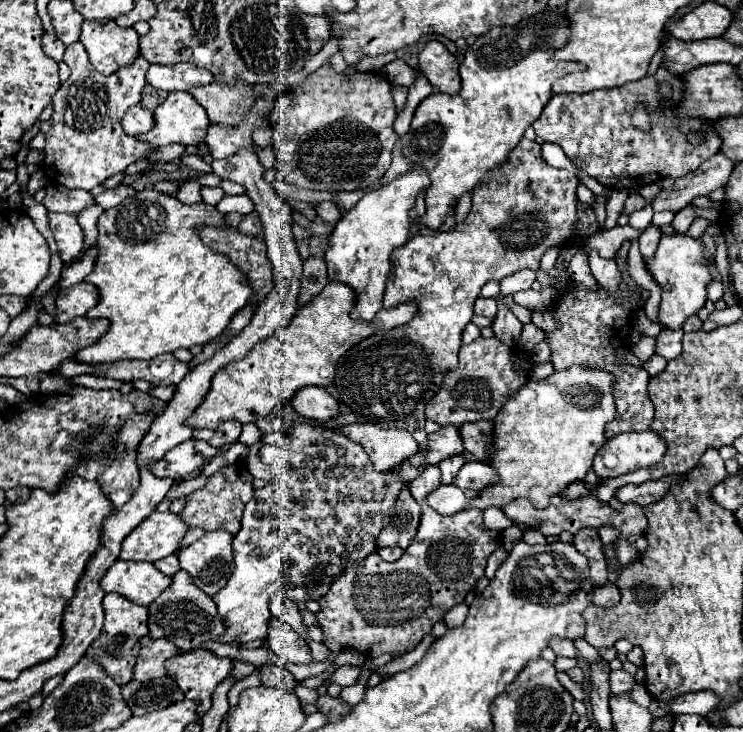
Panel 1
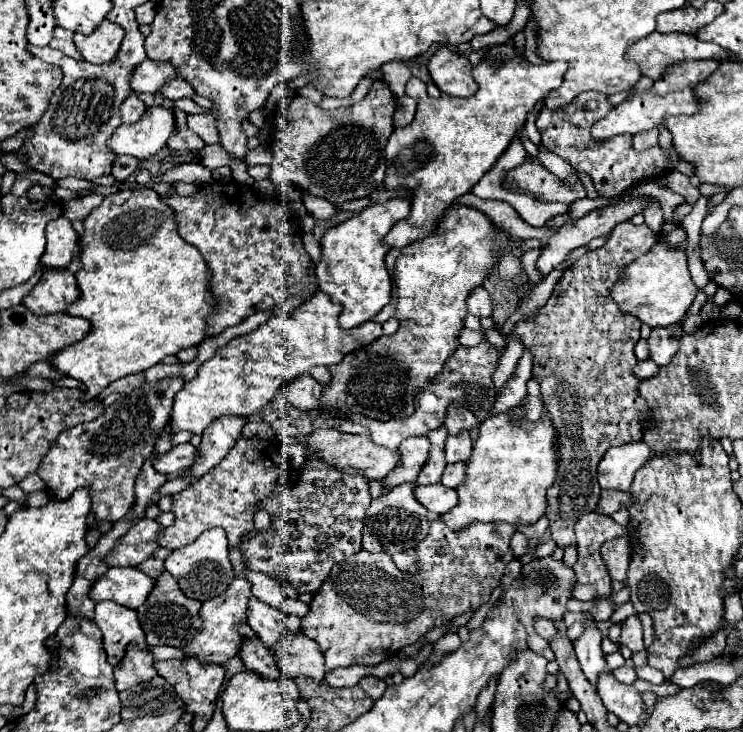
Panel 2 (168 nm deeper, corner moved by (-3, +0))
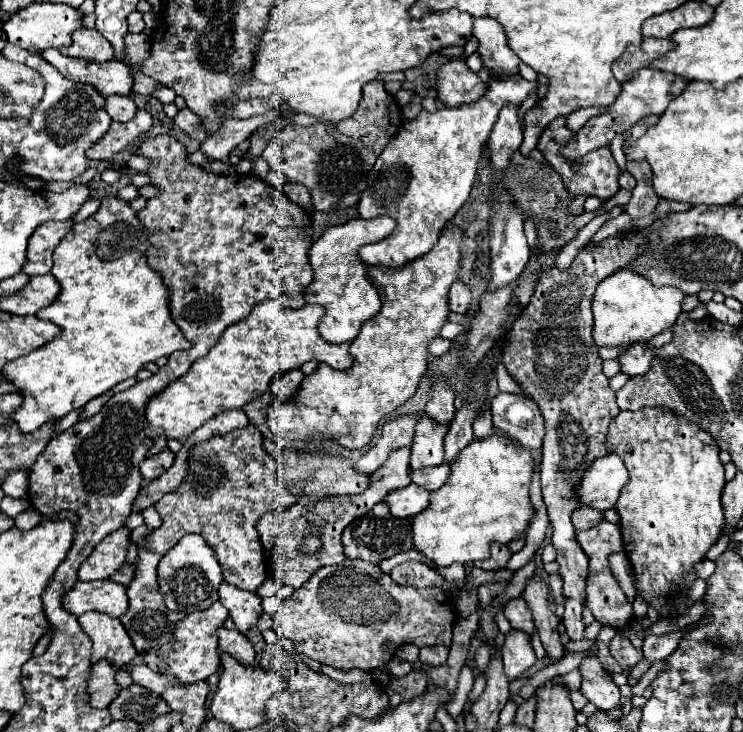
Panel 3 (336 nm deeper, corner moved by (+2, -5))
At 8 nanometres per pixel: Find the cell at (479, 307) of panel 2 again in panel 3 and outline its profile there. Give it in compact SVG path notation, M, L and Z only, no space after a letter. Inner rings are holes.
M456 281L456 285L450 287L448 305L450 305L450 311L454 311L454 313L466 313L468 311L470 293L468 293L468 287L462 281Z

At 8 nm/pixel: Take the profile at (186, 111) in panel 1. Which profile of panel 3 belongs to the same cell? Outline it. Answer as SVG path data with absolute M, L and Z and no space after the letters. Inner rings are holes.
M138 109L134 119L128 123L110 123L108 133L104 133L104 137L100 137L100 141L96 141L86 155L90 159L98 159L98 161L108 161L112 159L116 153L124 151L128 145L132 145L140 135L144 135L148 129L152 127L152 117L148 111Z

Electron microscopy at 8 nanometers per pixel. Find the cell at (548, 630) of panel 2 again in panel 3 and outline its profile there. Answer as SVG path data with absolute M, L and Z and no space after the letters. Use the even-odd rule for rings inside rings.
M522 597L508 601L506 607L504 607L504 615L506 615L506 619L510 621L512 627L522 629L522 631L526 631L526 633L532 633L532 631L534 631L532 613L528 611L526 603L522 601Z

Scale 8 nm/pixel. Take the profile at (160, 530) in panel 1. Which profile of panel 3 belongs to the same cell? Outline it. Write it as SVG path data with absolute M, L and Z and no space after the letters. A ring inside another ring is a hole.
M120 527L108 537L104 537L78 569L78 579L80 581L98 581L98 579L108 579L114 571L118 571L124 565L126 549L130 545L128 539L130 529Z

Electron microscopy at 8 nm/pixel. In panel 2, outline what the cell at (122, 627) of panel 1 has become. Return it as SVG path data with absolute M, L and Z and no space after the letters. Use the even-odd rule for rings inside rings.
M99 602L95 606L95 624L103 632L103 648L111 666L121 664L131 642L147 646L137 612L117 602Z

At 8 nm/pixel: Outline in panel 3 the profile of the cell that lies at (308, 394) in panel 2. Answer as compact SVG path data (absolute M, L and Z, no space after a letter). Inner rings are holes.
M292 369L292 371L280 375L278 379L274 379L270 389L272 389L272 393L274 393L276 397L288 399L288 397L292 397L292 395L296 393L296 389L298 389L300 383L302 383L302 379L304 379L304 373L302 373L300 369Z

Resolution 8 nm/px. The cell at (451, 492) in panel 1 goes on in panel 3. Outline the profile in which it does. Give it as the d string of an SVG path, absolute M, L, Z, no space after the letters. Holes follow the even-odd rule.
M410 483L404 489L394 489L392 493L388 493L384 503L388 503L392 517L406 519L424 511L428 507L428 497L430 493L426 489L420 489L418 485Z

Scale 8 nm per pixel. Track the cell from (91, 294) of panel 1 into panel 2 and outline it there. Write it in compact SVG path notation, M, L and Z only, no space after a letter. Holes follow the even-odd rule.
M47 272L37 286L25 296L23 304L37 316L67 312L67 308L81 296L77 280L71 272Z

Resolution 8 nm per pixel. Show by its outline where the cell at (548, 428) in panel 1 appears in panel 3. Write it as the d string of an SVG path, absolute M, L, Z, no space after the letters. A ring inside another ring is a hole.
M488 437L472 441L450 463L446 485L430 493L428 507L412 517L414 549L418 549L434 567L452 563L474 563L490 557L492 543L510 543L526 531L532 519L532 503L528 495L532 477L532 453L516 449L504 437Z

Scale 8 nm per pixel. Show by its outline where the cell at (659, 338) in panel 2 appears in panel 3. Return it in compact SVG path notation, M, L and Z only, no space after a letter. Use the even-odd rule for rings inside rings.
M640 343L640 345L632 345L622 355L618 355L618 363L622 373L630 377L644 375L650 369L650 361L654 355L656 355L656 349L646 349L646 345Z

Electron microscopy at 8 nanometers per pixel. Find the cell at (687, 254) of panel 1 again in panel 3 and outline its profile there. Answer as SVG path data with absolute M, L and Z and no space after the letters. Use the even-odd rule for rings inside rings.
M620 269L606 277L592 301L594 325L592 337L600 347L630 347L634 343L646 343L660 331L672 327L682 313L682 293L672 287L652 287L648 279L630 269Z

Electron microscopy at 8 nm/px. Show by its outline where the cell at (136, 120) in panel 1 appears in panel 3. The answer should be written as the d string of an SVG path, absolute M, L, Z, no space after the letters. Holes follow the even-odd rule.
M112 95L112 97L106 97L106 105L104 105L106 113L112 117L112 121L130 121L136 113L136 103L132 101L132 97L124 97L124 95Z

